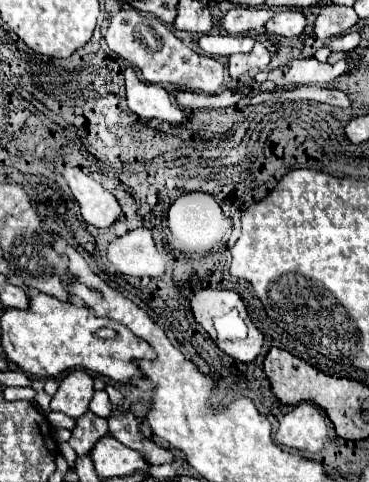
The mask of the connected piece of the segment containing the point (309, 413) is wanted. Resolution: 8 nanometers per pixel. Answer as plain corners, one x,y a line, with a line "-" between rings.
299,403
279,419
275,439
291,449
317,453
323,449
327,437
325,415
313,403

